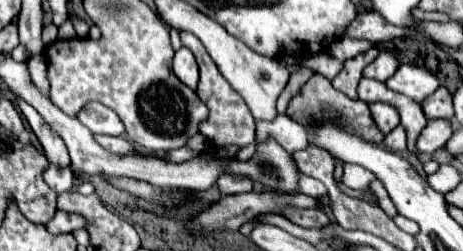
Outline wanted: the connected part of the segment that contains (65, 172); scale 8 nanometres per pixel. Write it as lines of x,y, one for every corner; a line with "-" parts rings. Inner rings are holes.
49,165
45,169
43,179
55,193
65,193
65,191
73,189
73,171
71,171
71,167
53,167
53,165

